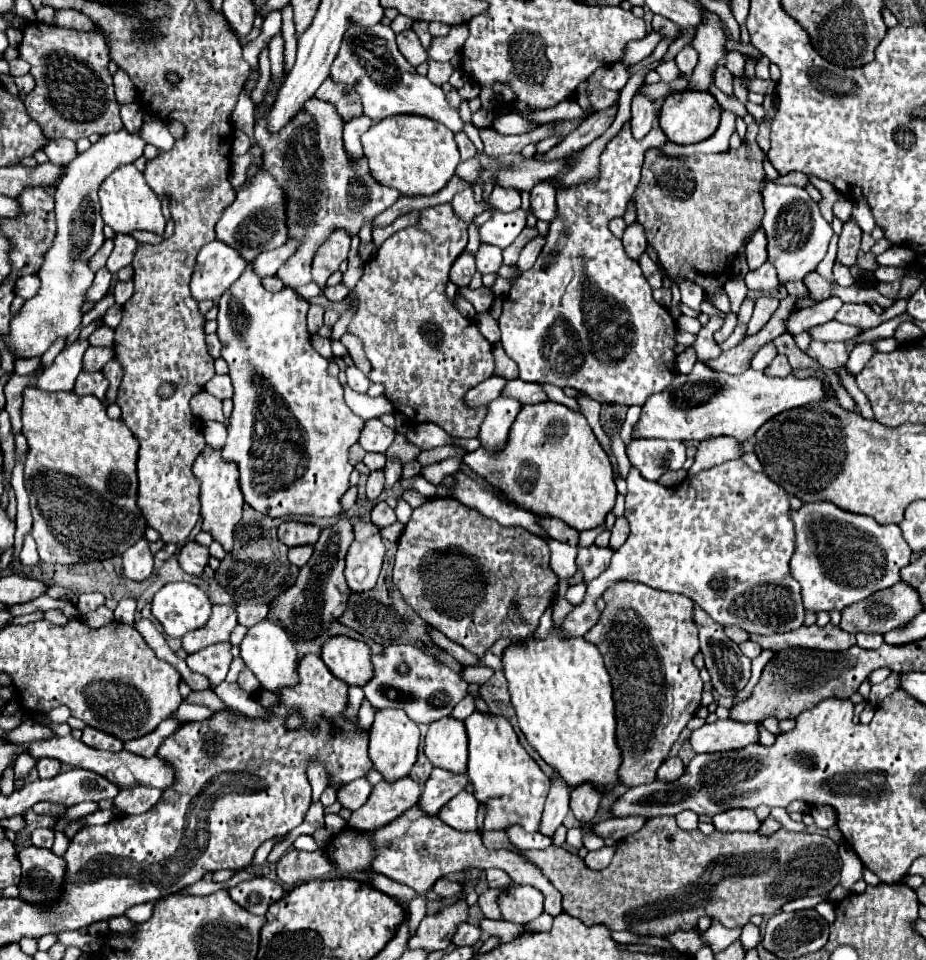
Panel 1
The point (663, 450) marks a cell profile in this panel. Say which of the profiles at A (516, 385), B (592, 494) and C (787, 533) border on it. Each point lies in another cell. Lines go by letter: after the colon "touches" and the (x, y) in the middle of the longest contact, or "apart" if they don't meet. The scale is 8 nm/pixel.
A: apart
B: apart
C: touches (642, 474)

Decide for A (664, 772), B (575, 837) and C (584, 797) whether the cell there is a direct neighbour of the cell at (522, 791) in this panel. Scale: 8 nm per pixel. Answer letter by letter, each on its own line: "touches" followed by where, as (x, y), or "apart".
A: apart
B: apart
C: apart

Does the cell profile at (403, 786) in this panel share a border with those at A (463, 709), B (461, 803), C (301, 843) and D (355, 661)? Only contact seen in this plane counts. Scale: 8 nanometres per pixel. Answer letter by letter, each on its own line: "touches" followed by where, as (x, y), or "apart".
A: apart
B: apart
C: apart
D: apart

